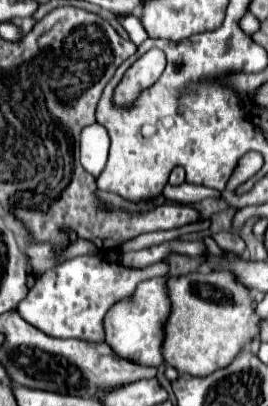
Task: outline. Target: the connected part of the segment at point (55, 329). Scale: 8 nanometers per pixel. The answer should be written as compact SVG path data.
M80 255L70 257L52 269L44 271L36 285L28 291L26 299L18 305L18 313L36 329L58 339L82 339L90 343L104 341L104 317L108 309L124 299L130 299L138 283L168 275L168 265L164 261L148 265L144 269L124 267L120 263L108 263L100 257Z

